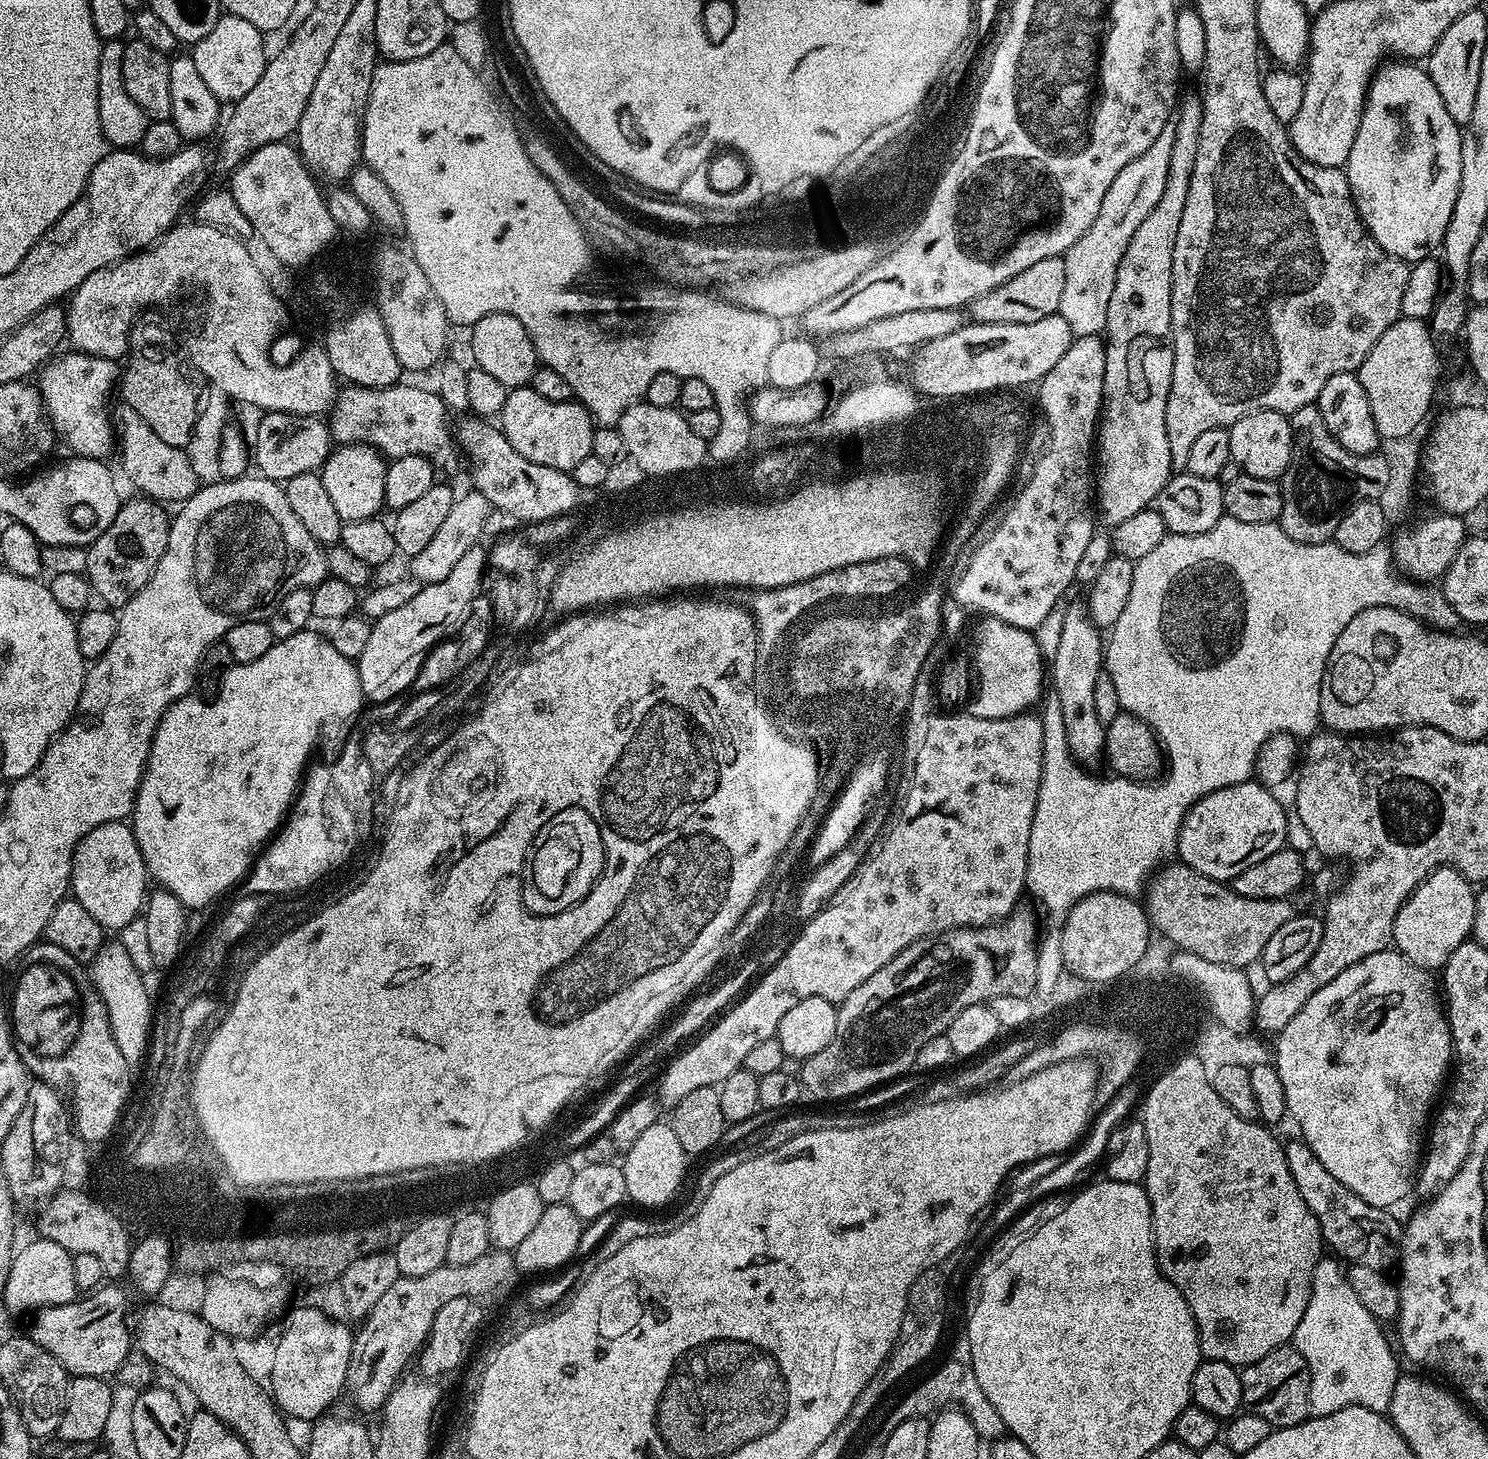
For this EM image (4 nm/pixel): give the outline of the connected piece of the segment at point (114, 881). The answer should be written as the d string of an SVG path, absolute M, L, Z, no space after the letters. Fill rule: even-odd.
M115 820L94 826L78 842L72 855L71 895L104 930L119 930L141 915L150 888L148 868L131 827ZM149 884L149 885L148 885Z

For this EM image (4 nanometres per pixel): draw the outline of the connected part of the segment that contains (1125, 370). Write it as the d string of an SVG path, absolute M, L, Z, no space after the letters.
M1199 99L1179 101L1178 107L1174 112L1174 128L1176 133L1170 136L1168 145L1168 173L1166 174L1166 190L1162 190L1162 198L1158 199L1158 204L1154 210L1142 221L1142 226L1134 230L1130 238L1129 246L1122 255L1122 262L1118 262L1116 267L1116 277L1114 278L1114 290L1110 294L1110 306L1106 306L1106 374L1104 375L1104 406L1102 409L1102 419L1098 425L1098 475L1094 480L1094 488L1098 493L1098 520L1101 525L1109 524L1109 529L1116 529L1126 518L1134 518L1143 508L1149 507L1155 501L1156 495L1168 485L1168 481L1174 475L1172 459L1170 458L1170 438L1166 430L1166 398L1170 394L1170 382L1172 381L1172 371L1174 370L1174 354L1172 353L1172 327L1170 326L1170 294L1172 293L1172 263L1174 262L1174 242L1178 238L1178 226L1182 223L1182 210L1186 210L1186 194L1190 194L1190 174L1194 174L1194 158L1198 158L1198 134L1202 130L1202 110L1203 103Z

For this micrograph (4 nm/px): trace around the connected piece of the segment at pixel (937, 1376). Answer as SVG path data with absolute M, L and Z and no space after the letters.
M948 1360L937 1372L932 1372L917 1388L912 1388L900 1400L900 1405L884 1420L885 1429L898 1426L898 1422L906 1422L906 1418L931 1418L937 1412L956 1409L967 1414L970 1422L974 1422L974 1430L978 1430L981 1441L995 1442L1005 1435L1002 1414L994 1410L990 1398L982 1390L978 1378L974 1374L971 1363L960 1360Z

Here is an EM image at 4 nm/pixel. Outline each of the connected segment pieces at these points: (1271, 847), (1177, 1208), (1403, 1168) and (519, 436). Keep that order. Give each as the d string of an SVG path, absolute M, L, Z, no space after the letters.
M1250 779L1203 796L1180 827L1179 859L1212 880L1231 882L1254 862L1270 858L1285 847L1288 838L1289 813L1276 795L1273 789Z
M1195 1054L1181 1055L1171 1067L1165 1069L1147 1089L1142 1100L1142 1108L1143 1104L1142 1119L1146 1130L1146 1142L1150 1145L1150 1166L1146 1166L1146 1178L1142 1187L1152 1207L1152 1237L1156 1239L1156 1261L1160 1263L1165 1278L1180 1291L1182 1298L1186 1298L1190 1306L1200 1335L1200 1355L1203 1359L1237 1366L1258 1362L1258 1358L1266 1358L1270 1350L1285 1347L1295 1337L1298 1322L1302 1322L1302 1314L1312 1293L1314 1266L1318 1266L1322 1258L1320 1248L1325 1247L1318 1218L1310 1214L1310 1206L1306 1206L1302 1194L1298 1194L1298 1186L1294 1186L1294 1177L1290 1175L1282 1140L1272 1133L1275 1131L1271 1127L1234 1114L1234 1110L1230 1110L1230 1106L1226 1106L1226 1102L1218 1098L1212 1078L1206 1076L1205 1067Z
M1385 950L1378 954L1370 954L1370 958L1362 958L1362 962L1354 962L1350 970L1342 970L1334 982L1329 982L1327 986L1322 986L1290 1022L1275 1037L1274 1063L1278 1070L1278 1078L1282 1078L1282 1086L1286 1090L1286 1106L1288 1116L1296 1119L1296 1124L1300 1127L1299 1135L1304 1143L1318 1154L1318 1162L1342 1182L1362 1202L1370 1202L1370 1206L1379 1208L1395 1209L1395 1204L1399 1200L1404 1200L1413 1191L1418 1175L1418 1169L1422 1163L1422 1153L1426 1148L1426 1133L1430 1128L1430 1117L1434 1112L1434 1105L1445 1087L1450 1076L1450 1069L1454 1064L1454 1053L1452 1050L1452 1035L1446 1015L1445 1005L1442 1003L1441 993L1438 991L1438 984L1432 981L1433 973L1426 968L1419 968L1409 962L1401 952L1395 950Z
M530 386L513 388L500 411L498 427L522 458L530 458L530 462L538 462L538 466L571 473L582 458L592 455L594 421L587 408L575 399L550 402L550 398L542 398L542 394Z

